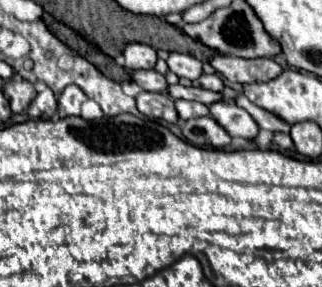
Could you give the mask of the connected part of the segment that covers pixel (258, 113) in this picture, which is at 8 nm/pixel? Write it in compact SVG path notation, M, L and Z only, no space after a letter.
M245 96L235 98L235 104L241 106L241 108L245 108L245 110L255 118L255 122L257 122L261 128L265 128L265 130L271 130L271 132L289 132L289 128L291 128L291 126L289 126L285 120L281 120L279 116L275 116L275 114L271 114L271 112L259 108L259 106L255 106L253 102L245 102Z

